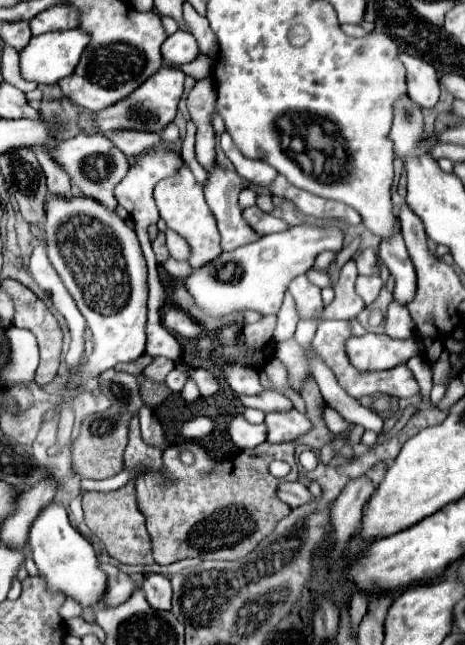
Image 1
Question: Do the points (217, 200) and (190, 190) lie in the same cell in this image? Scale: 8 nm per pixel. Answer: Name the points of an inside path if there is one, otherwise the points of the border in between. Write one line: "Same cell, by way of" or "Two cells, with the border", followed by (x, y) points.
Two cells, with the border (203, 184), (204, 196), (207, 205), (209, 206), (209, 209), (211, 209), (213, 215), (215, 216), (216, 224), (220, 233), (220, 244), (222, 252)

